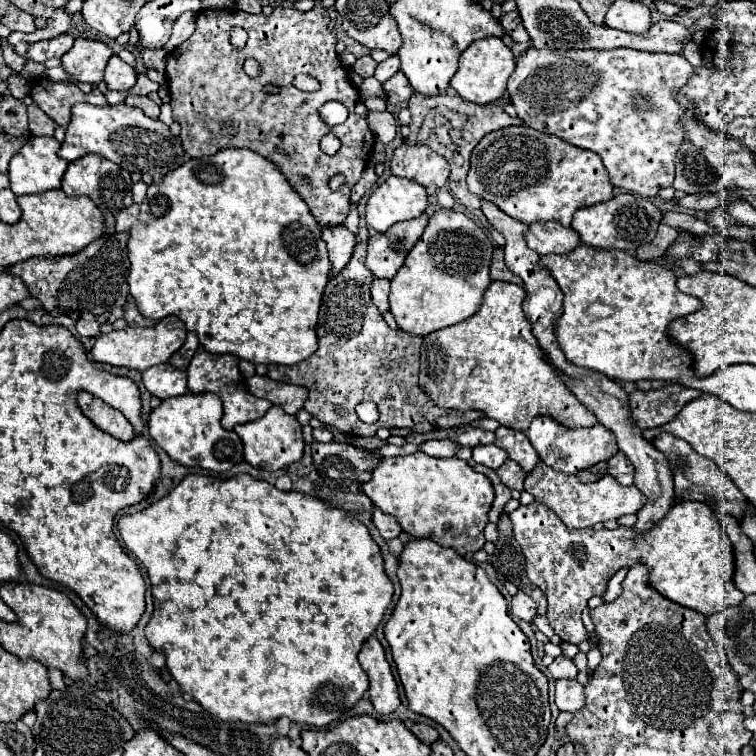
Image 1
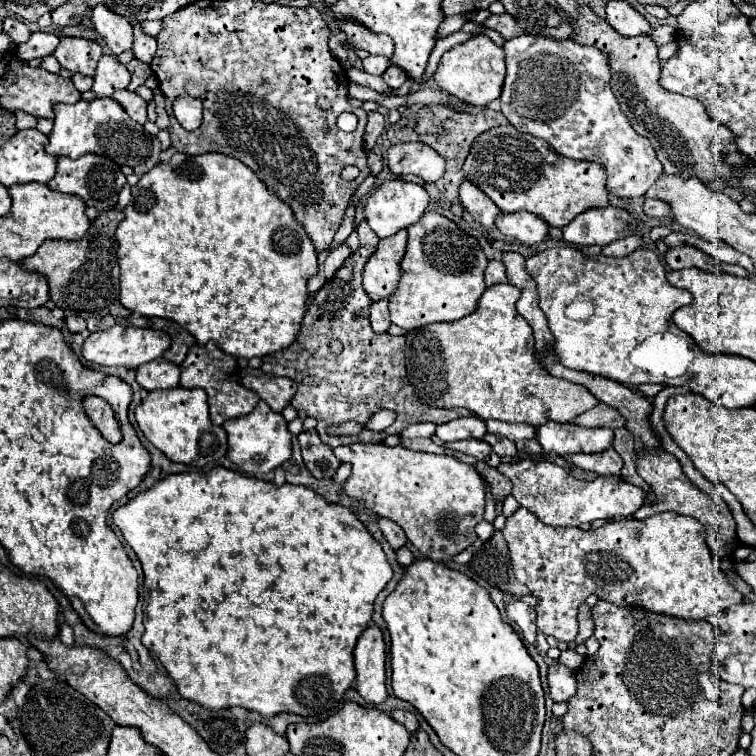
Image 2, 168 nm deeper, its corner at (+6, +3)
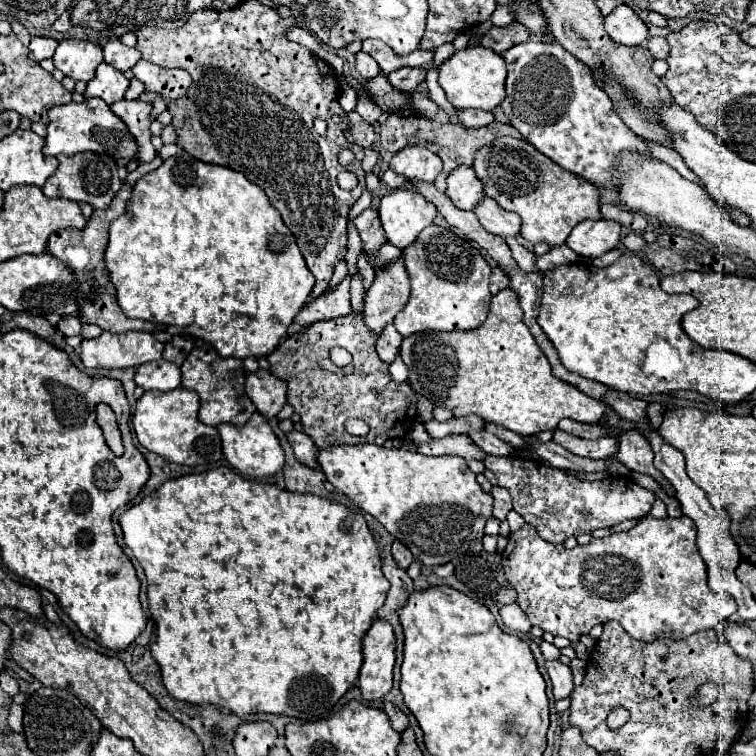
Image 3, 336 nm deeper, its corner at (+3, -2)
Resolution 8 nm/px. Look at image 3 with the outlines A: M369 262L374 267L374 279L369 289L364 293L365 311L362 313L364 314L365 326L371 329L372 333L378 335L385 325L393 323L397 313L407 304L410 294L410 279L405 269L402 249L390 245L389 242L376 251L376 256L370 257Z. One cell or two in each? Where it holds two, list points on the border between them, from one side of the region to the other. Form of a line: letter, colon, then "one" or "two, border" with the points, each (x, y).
A: two, border (402, 256), (398, 256), (384, 264), (378, 264), (374, 268)

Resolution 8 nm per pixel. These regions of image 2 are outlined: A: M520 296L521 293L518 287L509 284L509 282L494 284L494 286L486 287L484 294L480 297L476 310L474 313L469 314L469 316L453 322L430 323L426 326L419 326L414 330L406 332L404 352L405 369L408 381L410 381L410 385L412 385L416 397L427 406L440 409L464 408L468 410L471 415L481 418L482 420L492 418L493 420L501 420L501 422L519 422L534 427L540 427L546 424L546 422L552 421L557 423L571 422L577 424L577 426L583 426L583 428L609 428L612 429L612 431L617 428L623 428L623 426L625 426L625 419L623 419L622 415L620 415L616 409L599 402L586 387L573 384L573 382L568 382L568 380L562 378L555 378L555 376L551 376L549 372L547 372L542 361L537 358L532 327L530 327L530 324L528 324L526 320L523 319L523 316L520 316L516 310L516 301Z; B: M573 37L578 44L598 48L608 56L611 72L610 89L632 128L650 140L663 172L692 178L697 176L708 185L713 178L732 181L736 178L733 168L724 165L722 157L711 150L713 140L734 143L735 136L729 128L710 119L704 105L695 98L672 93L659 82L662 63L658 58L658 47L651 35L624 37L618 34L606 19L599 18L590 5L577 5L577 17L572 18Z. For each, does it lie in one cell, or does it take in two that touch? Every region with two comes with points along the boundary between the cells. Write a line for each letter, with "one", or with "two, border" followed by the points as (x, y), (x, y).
A: two, border (599, 403), (583, 411), (573, 422)
B: one

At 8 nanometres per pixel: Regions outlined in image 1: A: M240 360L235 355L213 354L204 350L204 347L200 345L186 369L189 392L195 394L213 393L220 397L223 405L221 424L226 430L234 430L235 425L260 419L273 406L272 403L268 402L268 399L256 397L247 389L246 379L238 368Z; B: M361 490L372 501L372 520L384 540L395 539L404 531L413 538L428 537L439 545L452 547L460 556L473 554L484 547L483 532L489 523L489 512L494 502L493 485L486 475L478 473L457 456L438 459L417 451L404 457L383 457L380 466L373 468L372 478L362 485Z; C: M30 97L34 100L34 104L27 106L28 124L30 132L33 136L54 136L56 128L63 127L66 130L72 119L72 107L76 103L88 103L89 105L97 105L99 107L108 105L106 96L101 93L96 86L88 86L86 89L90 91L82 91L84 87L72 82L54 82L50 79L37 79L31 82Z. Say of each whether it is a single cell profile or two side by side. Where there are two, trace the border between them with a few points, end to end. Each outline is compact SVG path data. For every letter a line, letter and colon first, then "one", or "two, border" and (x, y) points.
A: one
B: two, border (373, 506), (377, 506), (384, 512), (391, 514), (403, 530)
C: two, border (34, 104), (46, 113), (58, 125)

